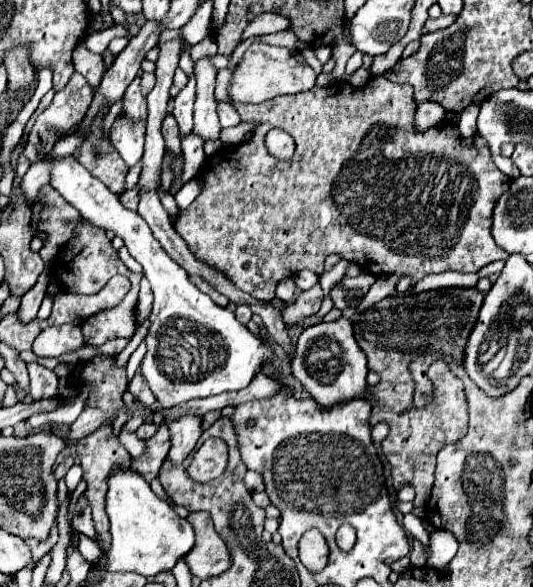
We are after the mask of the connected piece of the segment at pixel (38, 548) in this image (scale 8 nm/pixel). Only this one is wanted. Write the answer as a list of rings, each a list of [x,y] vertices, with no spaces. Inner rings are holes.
[[[57,520],[54,523],[54,531],[52,531],[52,541],[40,542],[36,539],[27,539],[26,543],[31,549],[33,555],[33,561],[38,561],[41,557],[47,554],[57,543],[59,538]]]

